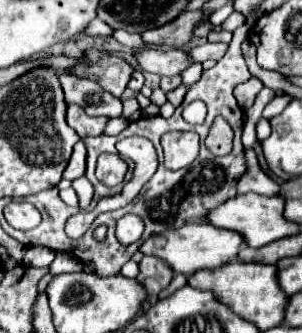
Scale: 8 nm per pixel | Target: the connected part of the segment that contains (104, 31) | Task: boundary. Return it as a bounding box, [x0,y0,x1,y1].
[85,19,113,37]

